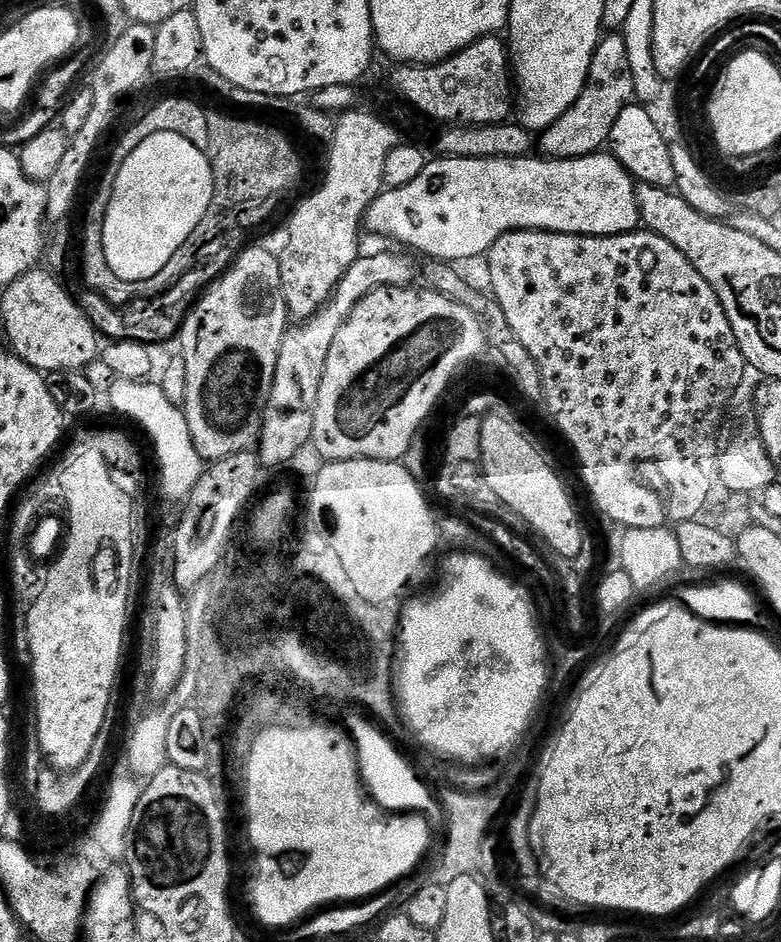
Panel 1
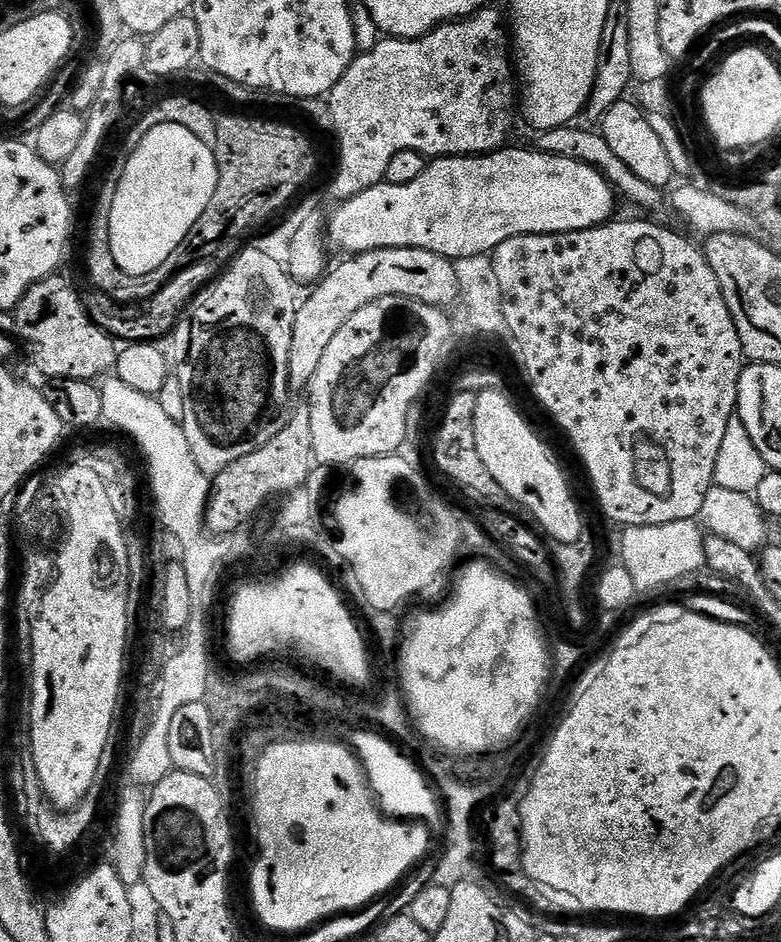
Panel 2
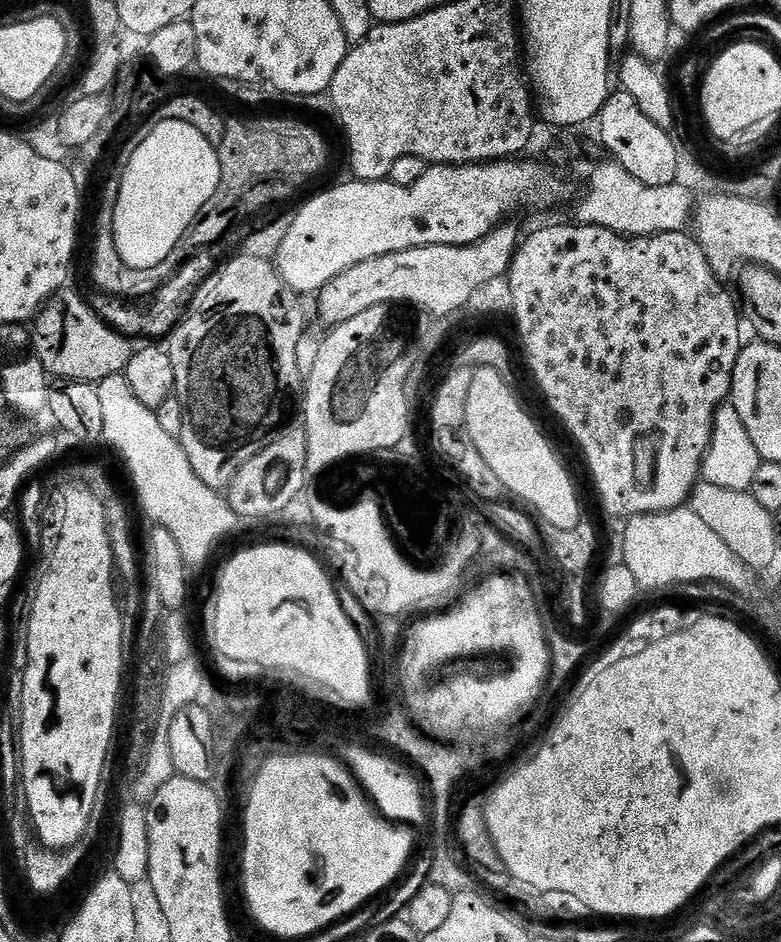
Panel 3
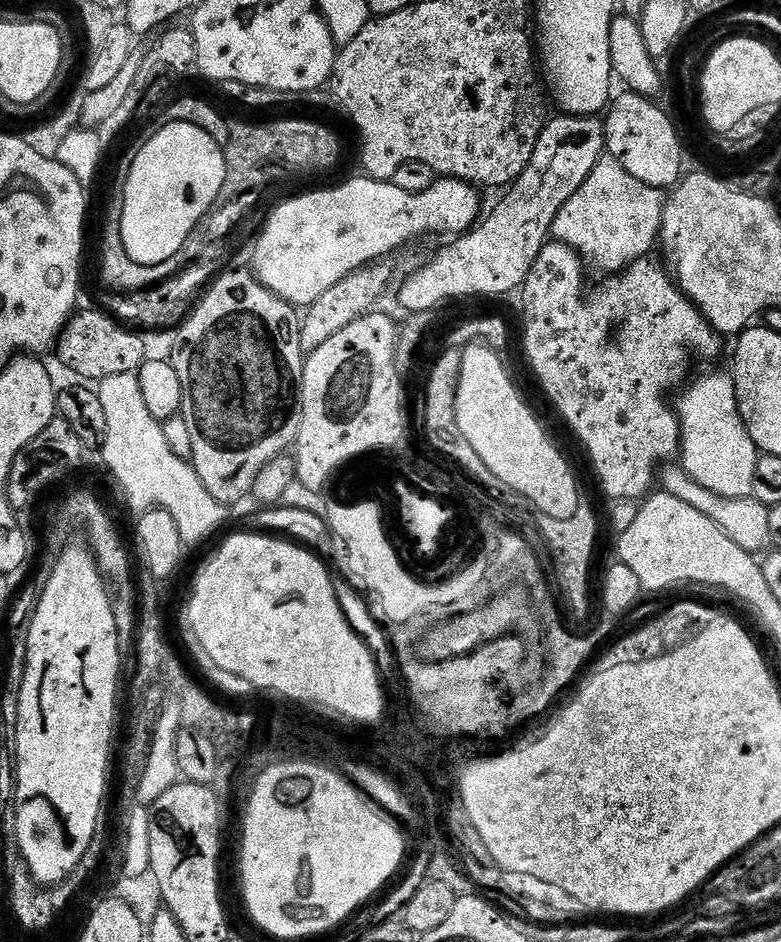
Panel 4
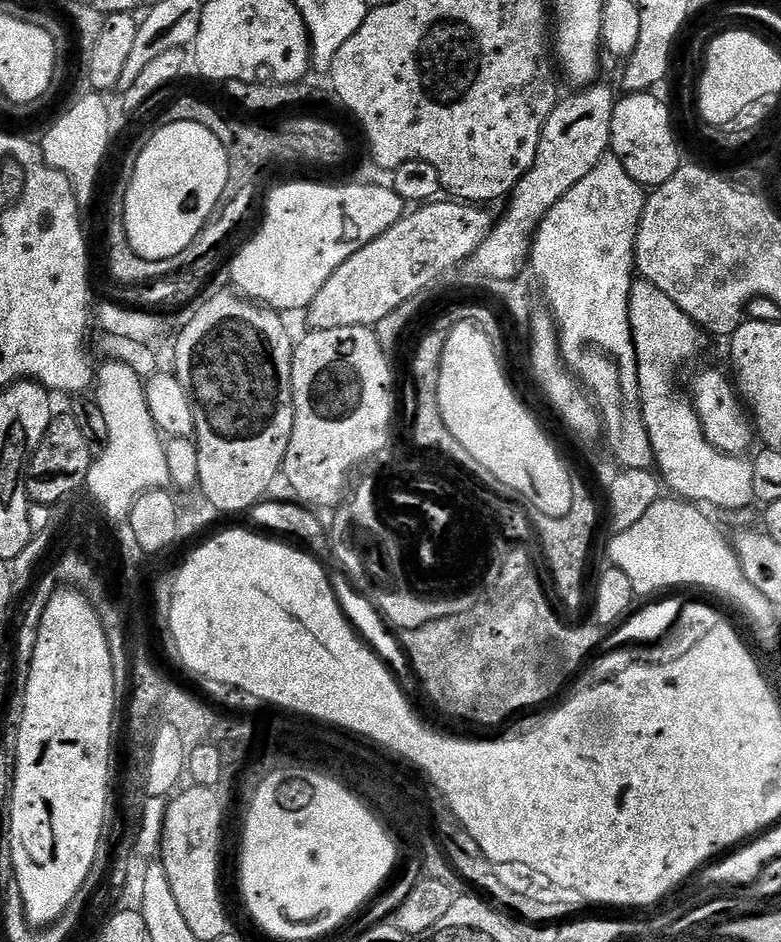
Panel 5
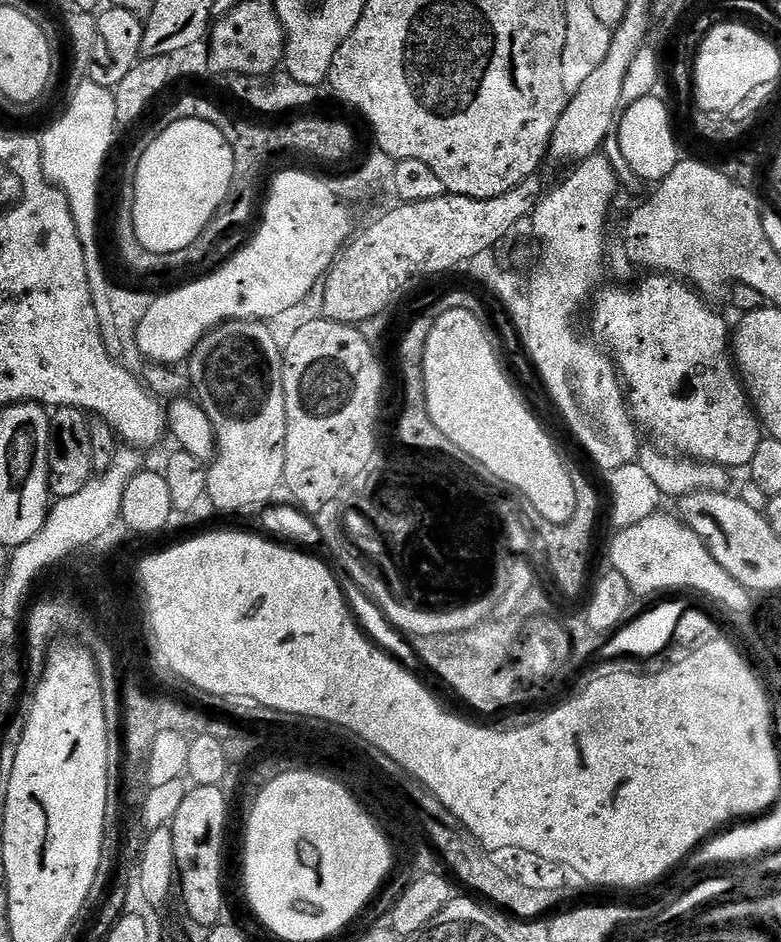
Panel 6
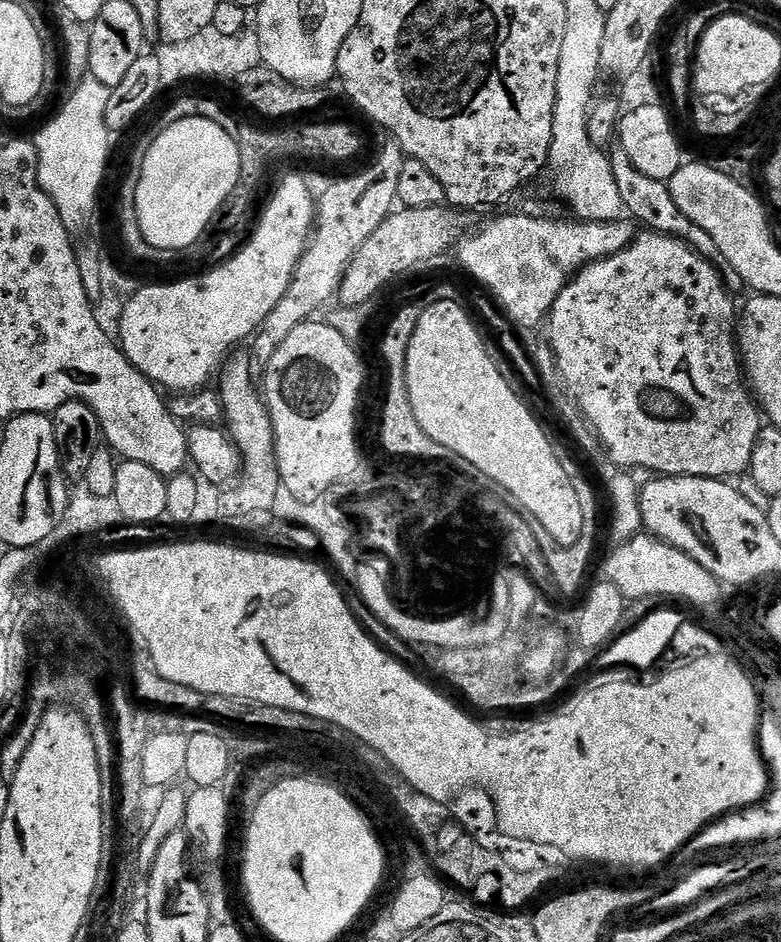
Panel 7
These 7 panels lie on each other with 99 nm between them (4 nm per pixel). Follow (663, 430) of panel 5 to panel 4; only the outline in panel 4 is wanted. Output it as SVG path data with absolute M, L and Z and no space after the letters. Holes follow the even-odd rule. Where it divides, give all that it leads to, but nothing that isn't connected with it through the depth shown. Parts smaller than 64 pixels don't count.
M724 372L693 379L683 389L680 401L675 401L676 414L680 417L678 460L698 486L706 486L706 490L714 490L722 498L746 498L752 496L756 463L761 453L740 417L735 379Z

